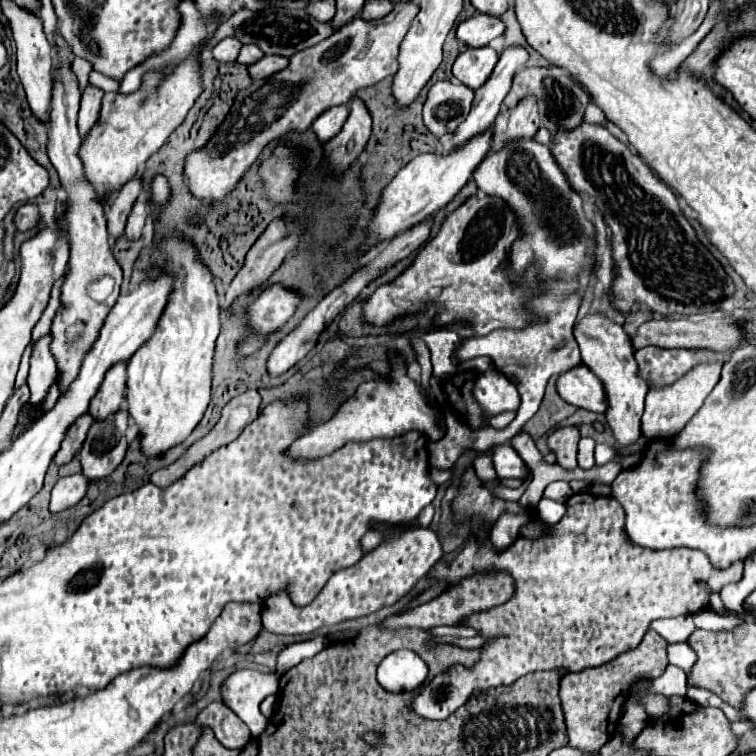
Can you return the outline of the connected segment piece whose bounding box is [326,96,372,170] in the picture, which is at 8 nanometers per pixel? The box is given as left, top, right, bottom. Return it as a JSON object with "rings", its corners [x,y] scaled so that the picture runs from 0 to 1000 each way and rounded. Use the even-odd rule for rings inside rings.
{"rings":[[[474,127],[466,130],[463,135],[463,153],[455,161],[450,177],[434,185],[431,190],[431,204],[439,212],[444,225],[452,225],[463,220],[468,209],[476,206],[481,198],[487,183],[492,177],[492,156],[484,140],[479,140],[479,132]]]}

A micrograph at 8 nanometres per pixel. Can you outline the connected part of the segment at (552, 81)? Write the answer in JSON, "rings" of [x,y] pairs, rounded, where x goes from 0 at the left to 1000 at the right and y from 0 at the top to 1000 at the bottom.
{"rings":[[[688,90],[680,101],[680,111],[675,116],[675,124],[667,130],[669,143],[680,143],[690,130],[709,127],[714,151],[733,159],[733,164],[741,172],[759,172],[772,159],[772,146],[780,138],[780,127],[767,114],[767,108],[749,93],[738,90]]]}

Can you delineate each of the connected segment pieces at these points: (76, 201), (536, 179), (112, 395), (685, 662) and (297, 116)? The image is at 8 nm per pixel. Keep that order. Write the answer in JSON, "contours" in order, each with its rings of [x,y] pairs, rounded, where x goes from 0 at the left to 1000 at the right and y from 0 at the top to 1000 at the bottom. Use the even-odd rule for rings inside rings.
{"contours":[[[[77,45],[77,56],[71,58],[74,74],[71,74],[71,124],[69,124],[69,143],[66,143],[66,172],[63,172],[63,209],[69,214],[69,220],[77,225],[82,249],[90,257],[87,272],[90,272],[90,312],[93,312],[93,349],[90,349],[90,360],[85,365],[85,376],[82,376],[82,389],[79,389],[79,407],[69,423],[69,466],[79,489],[79,516],[87,519],[90,508],[98,503],[98,497],[106,489],[106,479],[111,474],[111,468],[116,466],[119,455],[127,450],[130,437],[140,421],[140,415],[146,413],[146,407],[151,405],[156,386],[159,386],[159,376],[161,376],[161,354],[156,352],[156,347],[151,344],[148,333],[146,333],[146,320],[143,320],[143,307],[140,307],[140,286],[138,286],[138,275],[135,270],[130,272],[127,257],[124,251],[119,251],[119,243],[114,241],[114,235],[108,233],[108,214],[103,212],[103,193],[106,193],[106,175],[103,175],[103,143],[106,143],[106,116],[103,116],[103,106],[101,98],[95,95],[93,85],[95,85],[95,66],[90,63],[90,58],[85,56],[85,50],[79,50]],[[135,365],[148,365],[153,370],[153,378],[148,384],[148,389],[135,397],[127,399],[119,394],[116,389],[116,376],[122,370],[130,370]],[[95,429],[111,429],[111,439],[106,447],[101,450],[90,450],[87,444],[87,434]]],[[[709,185],[675,188],[661,201],[648,201],[640,209],[640,214],[627,228],[627,238],[632,249],[646,259],[664,262],[683,286],[688,315],[683,315],[675,328],[675,376],[690,381],[693,360],[706,352],[714,389],[696,397],[693,410],[704,421],[690,437],[653,437],[643,444],[624,444],[611,452],[606,476],[614,479],[630,471],[651,474],[656,487],[683,508],[690,524],[690,534],[683,545],[683,553],[667,569],[622,569],[601,550],[595,537],[587,534],[590,574],[579,585],[566,585],[569,616],[585,622],[593,622],[614,593],[646,595],[653,587],[675,585],[675,579],[688,571],[696,556],[709,548],[725,500],[767,481],[767,463],[757,444],[757,431],[770,402],[767,362],[786,344],[780,331],[786,328],[788,302],[775,288],[767,257],[754,246],[749,230],[728,204],[728,196],[712,190]]],[[[167,479],[148,484],[130,516],[130,521],[119,532],[119,550],[132,558],[151,550],[161,532],[167,532]]],[[[897,849],[897,852],[884,854],[884,873],[892,881],[902,881],[907,894],[913,894],[918,876],[921,876],[921,865],[918,865],[915,854],[910,854],[910,849]]],[[[524,3],[521,13],[508,24],[481,26],[471,21],[437,50],[389,71],[376,93],[357,103],[336,106],[333,114],[317,119],[302,156],[278,185],[278,193],[246,209],[246,235],[257,259],[270,265],[296,262],[310,251],[317,233],[339,214],[354,188],[384,172],[405,172],[415,156],[437,140],[460,135],[468,127],[466,122],[524,98],[532,50],[553,13],[548,3]]]]}

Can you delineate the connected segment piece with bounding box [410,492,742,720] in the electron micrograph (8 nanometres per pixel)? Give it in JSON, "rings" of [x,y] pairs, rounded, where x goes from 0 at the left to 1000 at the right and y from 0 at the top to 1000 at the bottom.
{"rings":[[[765,651],[749,661],[749,680],[735,693],[722,693],[709,683],[722,706],[714,712],[693,712],[685,709],[675,722],[664,730],[653,725],[648,712],[632,712],[622,704],[616,722],[606,730],[606,735],[590,746],[585,738],[566,757],[566,767],[593,770],[593,778],[603,775],[616,762],[630,757],[667,757],[680,765],[680,788],[664,799],[640,810],[627,810],[616,815],[614,828],[624,828],[635,836],[635,841],[646,841],[646,847],[635,854],[635,873],[616,884],[611,878],[601,878],[590,889],[577,892],[569,905],[558,905],[542,937],[558,950],[587,952],[598,942],[603,942],[627,915],[638,915],[653,907],[672,907],[683,902],[688,894],[696,894],[709,886],[749,886],[767,889],[775,884],[796,881],[825,865],[839,860],[865,817],[894,817],[902,812],[918,812],[937,802],[937,786],[923,778],[923,767],[934,767],[947,783],[963,772],[976,770],[981,765],[981,743],[971,743],[963,754],[944,754],[939,741],[913,725],[889,725],[889,728],[860,728],[844,720],[836,720],[825,709],[825,675],[812,659],[788,656],[783,651]]]}

